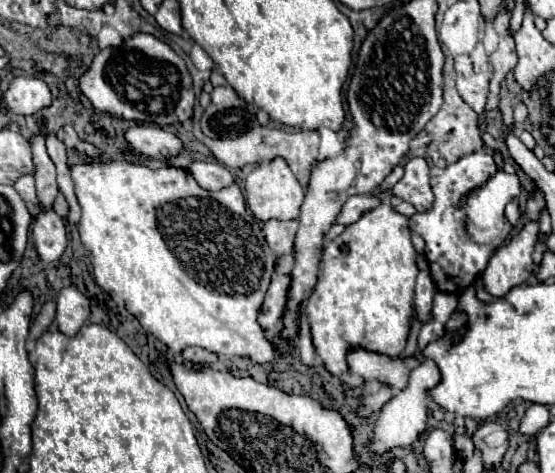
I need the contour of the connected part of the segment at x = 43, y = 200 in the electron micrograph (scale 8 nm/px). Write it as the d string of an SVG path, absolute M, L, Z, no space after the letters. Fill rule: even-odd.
M45 134L31 138L31 148L33 148L35 166L37 166L37 172L35 172L37 198L39 198L43 212L47 212L47 210L51 210L51 206L59 194L59 188L55 182L55 164L45 150Z

